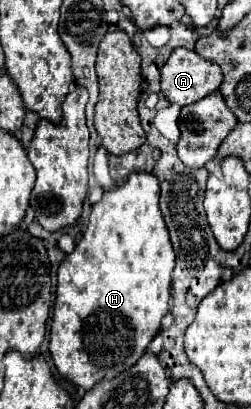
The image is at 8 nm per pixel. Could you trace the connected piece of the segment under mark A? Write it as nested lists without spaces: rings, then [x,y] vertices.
[[[175,48],[161,68],[161,90],[171,104],[179,106],[199,102],[221,82],[221,68],[187,48]]]

